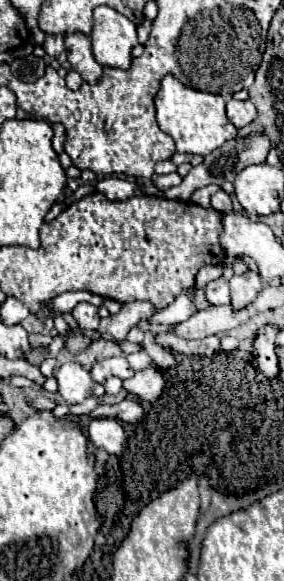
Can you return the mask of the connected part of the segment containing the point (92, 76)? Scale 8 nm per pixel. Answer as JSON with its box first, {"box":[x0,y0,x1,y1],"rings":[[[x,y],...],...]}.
{"box":[64,32,102,84],"rings":[[[78,32],[78,34],[66,36],[64,44],[66,44],[68,62],[70,62],[72,70],[76,70],[84,82],[96,84],[102,78],[102,66],[92,56],[90,38]]]}

